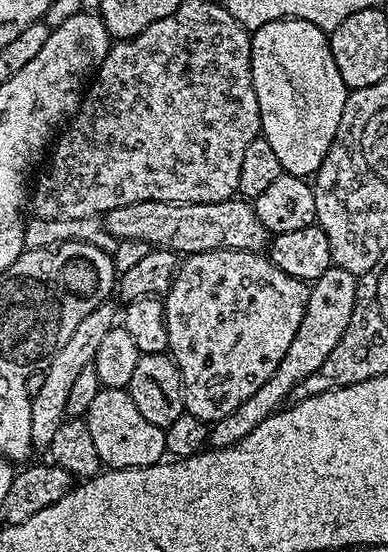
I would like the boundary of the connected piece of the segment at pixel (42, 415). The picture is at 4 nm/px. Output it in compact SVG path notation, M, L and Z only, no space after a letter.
M106 301L97 306L83 321L79 321L75 333L71 333L71 338L67 340L67 345L59 349L55 358L49 360L44 372L41 384L38 385L37 391L32 392L31 398L31 441L38 452L48 452L51 441L55 441L55 432L59 430L59 425L66 421L65 410L67 409L67 397L71 394L71 388L75 380L79 378L79 373L83 369L93 366L95 353L99 353L99 344L107 338L107 333L118 322L119 311L112 307L112 302Z

